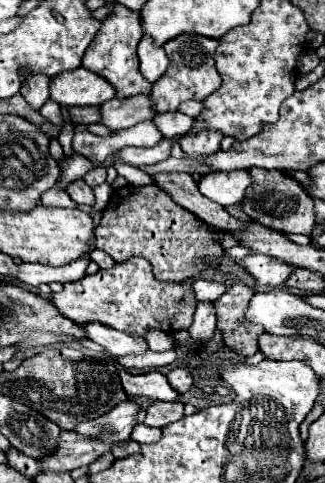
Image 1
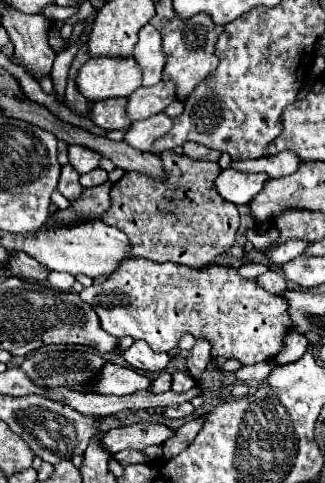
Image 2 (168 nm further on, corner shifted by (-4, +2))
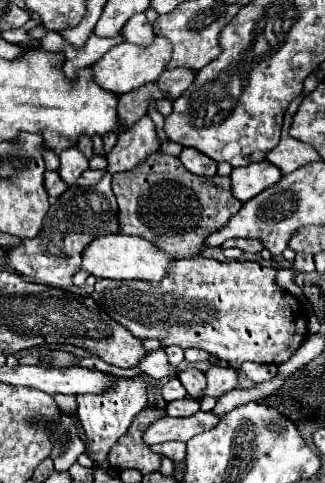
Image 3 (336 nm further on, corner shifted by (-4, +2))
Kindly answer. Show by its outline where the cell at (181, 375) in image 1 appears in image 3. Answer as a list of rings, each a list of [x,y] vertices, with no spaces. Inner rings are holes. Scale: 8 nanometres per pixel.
[[[173,376],[173,378],[169,378],[169,382],[161,388],[161,396],[163,396],[163,400],[165,400],[165,402],[173,402],[173,400],[185,398],[185,396],[187,396],[187,392],[185,392],[183,384],[179,382],[179,378],[177,378],[177,376]]]

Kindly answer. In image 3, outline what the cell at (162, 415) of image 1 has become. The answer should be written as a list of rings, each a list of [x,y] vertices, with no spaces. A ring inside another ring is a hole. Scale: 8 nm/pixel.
[[[183,398],[183,400],[169,402],[165,410],[167,410],[167,414],[169,414],[169,416],[185,418],[185,416],[193,416],[193,414],[199,410],[199,402],[197,402],[197,400],[193,400],[193,398]]]

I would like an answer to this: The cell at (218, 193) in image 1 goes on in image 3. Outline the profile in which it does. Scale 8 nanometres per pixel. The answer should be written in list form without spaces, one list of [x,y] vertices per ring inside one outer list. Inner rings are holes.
[[[263,160],[257,164],[249,164],[245,168],[233,168],[231,172],[231,186],[233,186],[233,196],[237,200],[247,202],[265,188],[277,184],[281,180],[281,170],[273,166],[271,162]]]

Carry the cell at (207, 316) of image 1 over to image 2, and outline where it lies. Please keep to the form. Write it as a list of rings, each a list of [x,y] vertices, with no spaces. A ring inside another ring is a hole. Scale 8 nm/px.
[[[197,338],[195,346],[189,350],[189,356],[187,356],[189,374],[193,378],[199,378],[205,366],[209,364],[209,360],[211,360],[211,342],[205,338]]]

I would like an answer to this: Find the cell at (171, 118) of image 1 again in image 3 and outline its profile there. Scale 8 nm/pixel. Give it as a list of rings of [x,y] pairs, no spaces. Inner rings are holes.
[[[143,116],[137,124],[119,134],[115,148],[107,154],[107,172],[117,174],[133,170],[145,162],[149,154],[157,152],[159,146],[161,144],[157,140],[153,120],[149,116]]]

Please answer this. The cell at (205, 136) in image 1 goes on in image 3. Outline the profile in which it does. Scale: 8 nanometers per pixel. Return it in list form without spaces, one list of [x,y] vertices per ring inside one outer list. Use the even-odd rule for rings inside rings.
[[[183,148],[179,160],[183,162],[183,166],[197,174],[197,176],[215,176],[217,174],[217,162],[209,160],[205,154],[197,152],[195,148]]]

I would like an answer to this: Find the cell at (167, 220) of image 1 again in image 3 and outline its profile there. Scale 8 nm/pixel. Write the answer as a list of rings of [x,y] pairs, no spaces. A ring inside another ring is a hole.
[[[155,152],[145,160],[145,164],[139,164],[133,172],[121,172],[113,176],[113,194],[119,204],[119,224],[121,224],[121,234],[127,236],[141,236],[149,242],[153,242],[157,248],[163,252],[175,252],[177,258],[185,256],[195,256],[201,254],[205,238],[217,230],[221,230],[233,214],[237,214],[243,206],[233,192],[231,192],[231,180],[223,176],[213,176],[213,178],[203,178],[197,174],[191,174],[179,158],[167,156],[163,152]]]

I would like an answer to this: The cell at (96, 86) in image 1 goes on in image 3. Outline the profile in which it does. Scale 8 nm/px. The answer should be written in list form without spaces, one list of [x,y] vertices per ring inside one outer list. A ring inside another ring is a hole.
[[[155,36],[153,44],[149,44],[149,46],[123,42],[119,46],[111,48],[99,62],[93,64],[95,82],[105,90],[113,90],[115,94],[125,94],[147,82],[157,82],[157,78],[161,76],[161,72],[169,64],[169,60],[171,60],[171,44],[165,36]]]

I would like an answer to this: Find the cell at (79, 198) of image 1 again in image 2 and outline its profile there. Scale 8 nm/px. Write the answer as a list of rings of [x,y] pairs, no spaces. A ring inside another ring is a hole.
[[[65,164],[63,168],[61,168],[61,180],[59,180],[59,186],[57,186],[57,190],[65,196],[65,198],[69,198],[69,200],[75,200],[77,198],[77,192],[83,192],[85,188],[81,186],[81,182],[79,182],[79,172],[71,166],[71,164]]]

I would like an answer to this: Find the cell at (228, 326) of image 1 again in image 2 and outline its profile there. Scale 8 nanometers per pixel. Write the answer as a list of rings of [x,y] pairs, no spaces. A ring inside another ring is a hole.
[[[127,258],[107,280],[83,288],[79,296],[93,306],[105,332],[115,338],[141,338],[155,352],[169,352],[189,332],[211,340],[213,356],[257,364],[279,352],[281,336],[289,330],[287,304],[281,296],[265,292],[255,280],[245,280],[235,268],[223,266],[193,272],[169,262]]]

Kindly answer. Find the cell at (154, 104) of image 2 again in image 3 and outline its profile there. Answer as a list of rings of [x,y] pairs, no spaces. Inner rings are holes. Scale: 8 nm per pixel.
[[[173,68],[173,70],[165,70],[157,84],[161,86],[161,90],[165,90],[169,96],[177,98],[181,96],[195,80],[195,70],[191,68]]]

